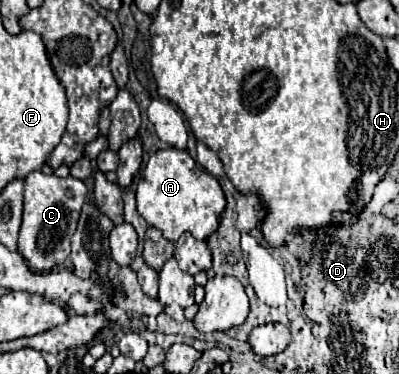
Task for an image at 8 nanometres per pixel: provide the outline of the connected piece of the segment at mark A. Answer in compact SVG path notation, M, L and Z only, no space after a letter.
M168 147L150 155L136 187L136 203L138 213L150 227L160 229L166 239L176 241L186 231L196 239L208 239L210 233L214 233L218 227L226 199L220 183L198 163L194 163L188 151Z

